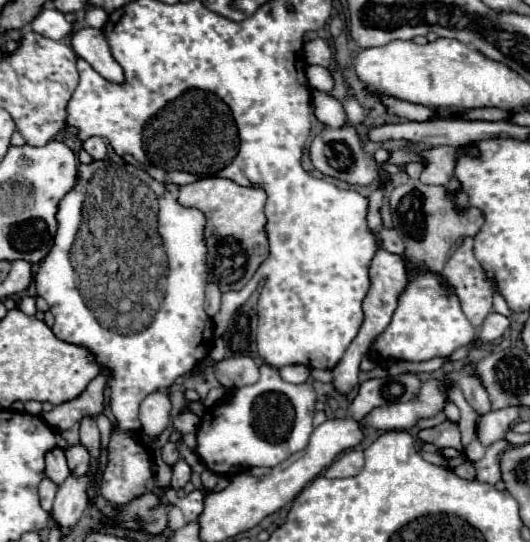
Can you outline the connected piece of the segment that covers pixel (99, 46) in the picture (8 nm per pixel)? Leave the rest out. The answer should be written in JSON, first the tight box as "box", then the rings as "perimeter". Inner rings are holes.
{"box":[72,28,124,84],"perimeter":[[[82,28],[76,34],[72,34],[72,48],[102,78],[106,78],[110,82],[118,82],[118,84],[124,82],[122,66],[118,66],[118,62],[114,62],[106,36],[100,28]]]}

